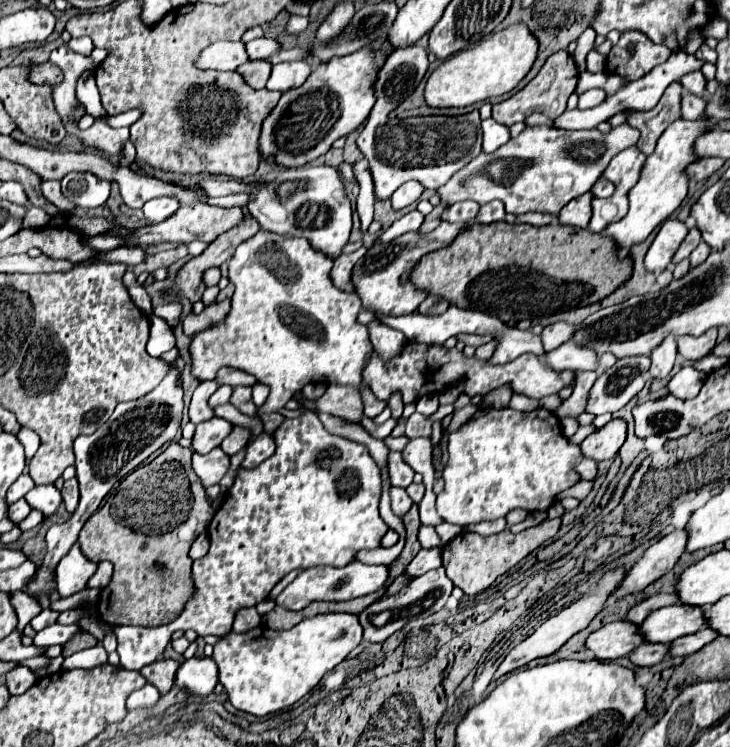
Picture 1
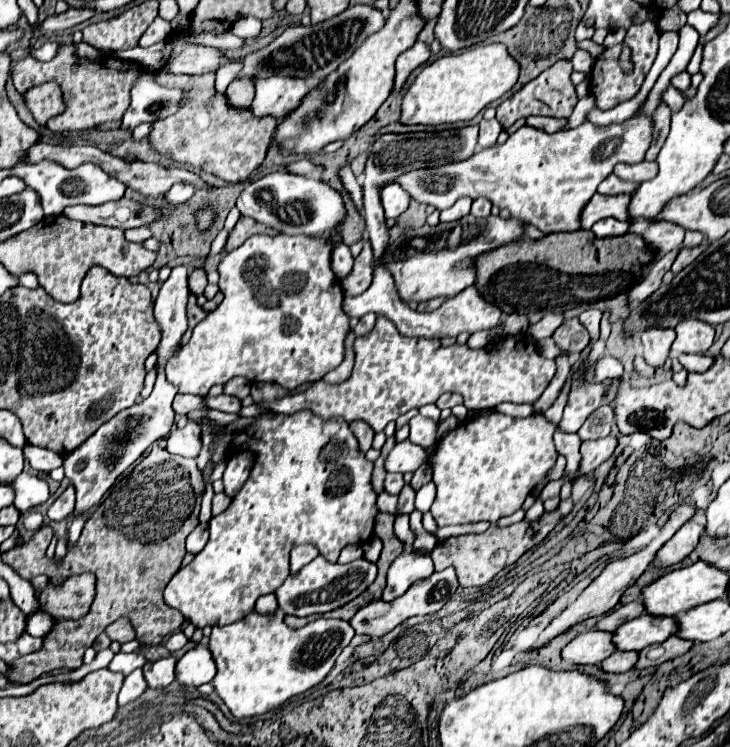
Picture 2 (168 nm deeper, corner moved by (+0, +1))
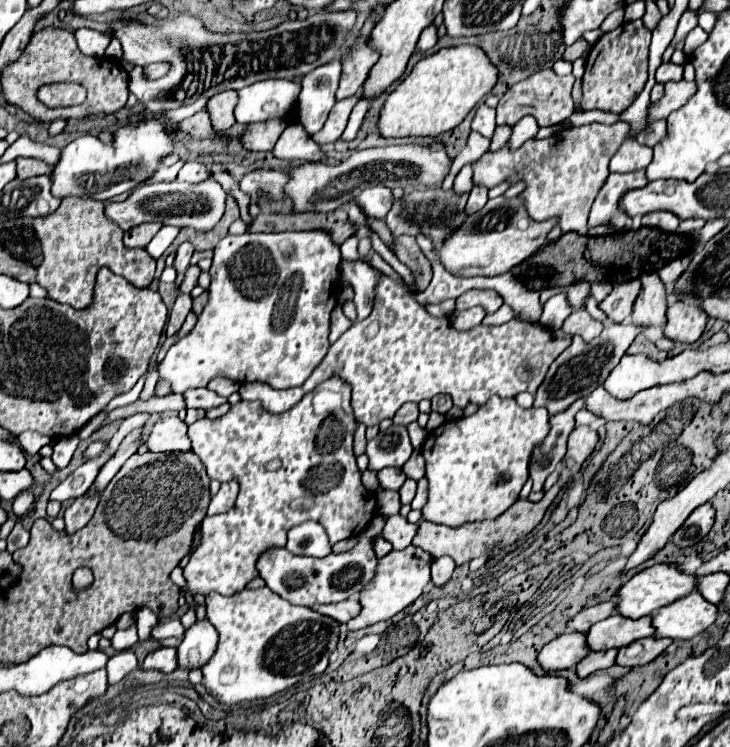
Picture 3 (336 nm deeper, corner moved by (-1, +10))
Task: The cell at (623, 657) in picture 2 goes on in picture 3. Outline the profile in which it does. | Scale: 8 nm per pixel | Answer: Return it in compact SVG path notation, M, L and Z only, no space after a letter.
M609 649L609 651L591 651L579 665L577 665L577 673L579 677L587 677L595 671L603 671L609 669L611 665L615 665L617 659L617 649Z

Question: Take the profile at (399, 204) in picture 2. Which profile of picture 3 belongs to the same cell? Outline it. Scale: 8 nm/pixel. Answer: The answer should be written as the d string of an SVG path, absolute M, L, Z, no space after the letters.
M375 185L363 191L363 195L355 197L355 201L361 205L361 209L367 213L367 217L383 219L389 209L393 207L393 193L385 185Z

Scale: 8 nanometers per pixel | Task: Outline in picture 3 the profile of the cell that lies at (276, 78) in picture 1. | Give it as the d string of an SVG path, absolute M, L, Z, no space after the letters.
M265 79L239 91L237 123L255 123L287 117L297 107L301 85L291 79Z

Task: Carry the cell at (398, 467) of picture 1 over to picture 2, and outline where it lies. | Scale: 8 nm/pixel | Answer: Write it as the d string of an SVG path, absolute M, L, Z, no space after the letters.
M386 474L386 480L384 480L384 490L388 494L400 494L404 486L404 478L402 474Z

